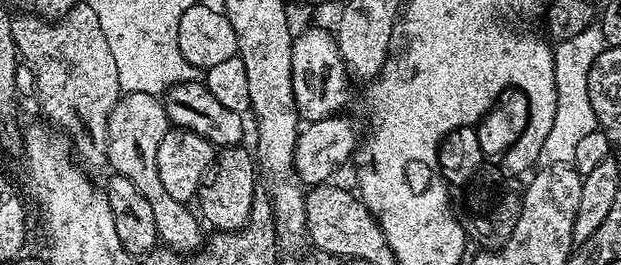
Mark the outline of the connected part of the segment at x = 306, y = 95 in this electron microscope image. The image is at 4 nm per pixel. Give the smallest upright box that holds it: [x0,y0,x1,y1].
[292,29,350,122]

